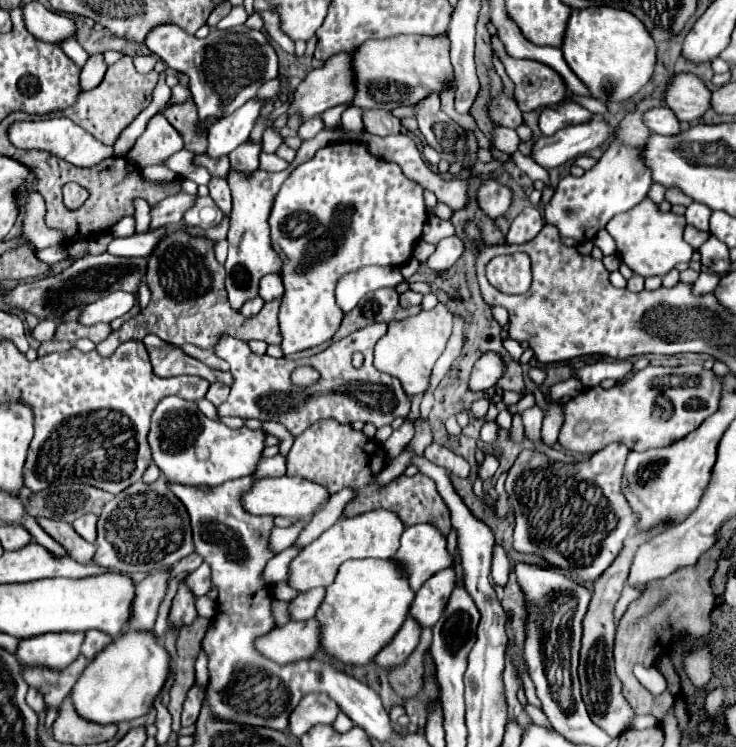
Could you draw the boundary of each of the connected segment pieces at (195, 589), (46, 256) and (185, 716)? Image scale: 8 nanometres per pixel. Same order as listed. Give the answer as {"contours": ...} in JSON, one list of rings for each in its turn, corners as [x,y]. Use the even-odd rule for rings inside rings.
{"contours":[[[[204,562],[198,570],[190,572],[190,574],[188,574],[188,578],[184,578],[184,582],[186,582],[188,590],[190,590],[196,598],[204,596],[204,594],[212,588],[212,580],[210,580],[210,566]]],[[[61,245],[44,248],[38,252],[38,256],[48,264],[56,264],[68,258],[67,247]]],[[[192,684],[182,710],[182,726],[192,726],[196,722],[202,708],[202,698],[204,698],[204,690],[198,684]]]]}

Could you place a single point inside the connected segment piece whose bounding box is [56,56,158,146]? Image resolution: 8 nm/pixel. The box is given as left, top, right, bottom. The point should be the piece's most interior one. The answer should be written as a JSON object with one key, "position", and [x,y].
{"position":[105,111]}

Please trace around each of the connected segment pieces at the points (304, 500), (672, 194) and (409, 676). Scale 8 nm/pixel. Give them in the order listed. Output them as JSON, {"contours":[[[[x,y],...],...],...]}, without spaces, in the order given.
{"contours":[[[[260,478],[252,484],[252,490],[248,490],[242,498],[244,510],[248,510],[254,516],[286,516],[292,522],[314,516],[324,504],[328,502],[328,492],[324,486],[318,486],[304,478]]],[[[669,188],[668,190],[666,190],[665,199],[672,205],[680,204],[686,207],[693,201],[691,198],[688,198],[687,196],[685,196],[685,194],[680,192],[678,188]]],[[[424,628],[422,636],[420,636],[420,644],[408,656],[404,666],[398,666],[398,668],[390,670],[388,682],[390,682],[392,690],[400,698],[410,698],[410,696],[414,696],[414,694],[418,694],[422,690],[422,682],[424,682],[424,654],[428,652],[430,644],[432,644],[432,630]]]]}

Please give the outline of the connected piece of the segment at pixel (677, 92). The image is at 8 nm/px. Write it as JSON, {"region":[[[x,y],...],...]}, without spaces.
{"region":[[[688,72],[674,74],[666,88],[666,104],[680,122],[700,120],[710,108],[710,96],[712,92],[704,86],[704,82]]]}

